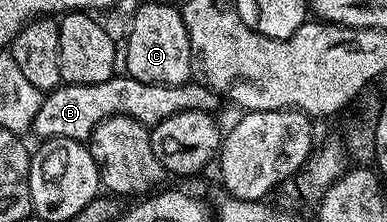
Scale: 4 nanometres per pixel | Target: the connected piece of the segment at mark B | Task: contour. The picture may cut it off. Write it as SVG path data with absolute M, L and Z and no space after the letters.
M116 74L105 82L96 84L68 84L60 83L59 87L46 93L41 106L35 115L33 125L34 135L39 135L40 141L52 140L53 138L73 138L74 140L90 141L91 131L105 118L110 116L128 116L137 122L153 126L173 114L181 114L185 110L197 110L198 112L216 111L215 107L221 104L220 97L202 82L188 82L177 86L165 86L164 84L150 84L149 82L137 82L137 78L126 74Z

